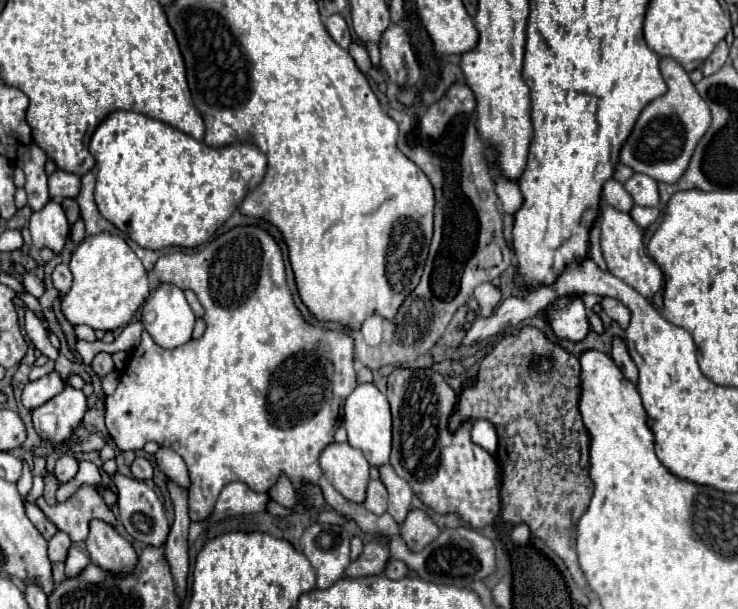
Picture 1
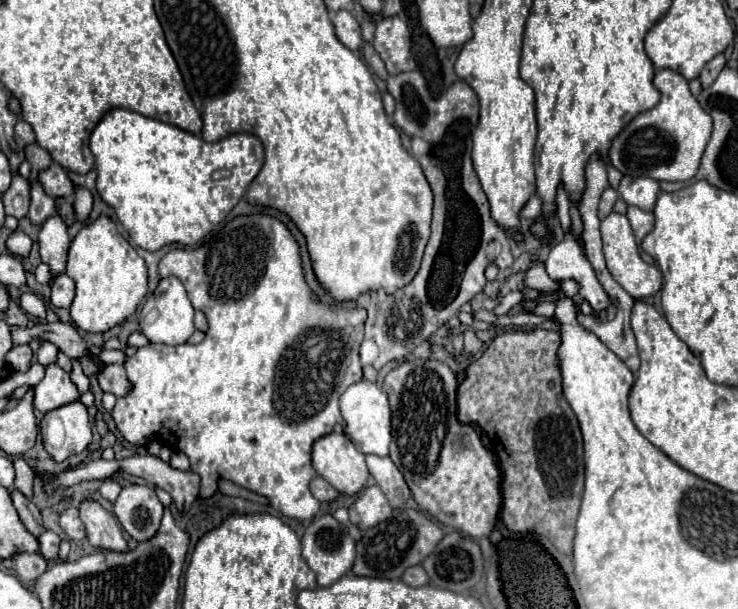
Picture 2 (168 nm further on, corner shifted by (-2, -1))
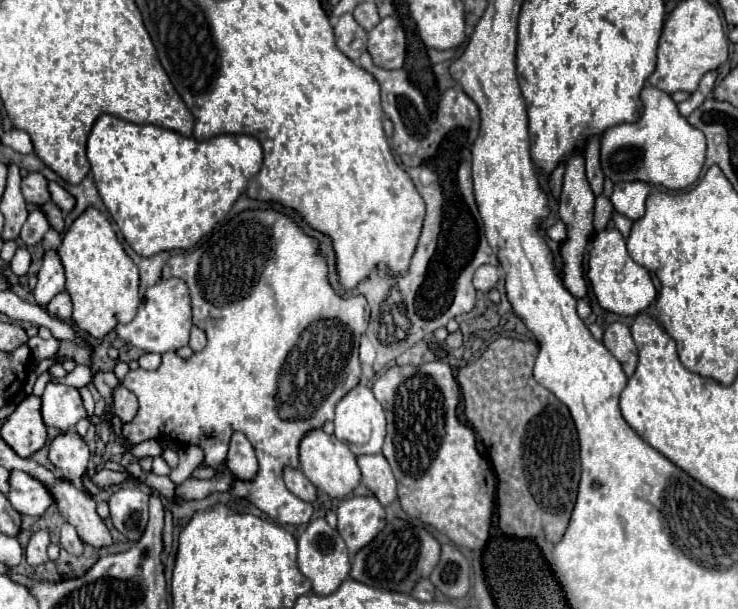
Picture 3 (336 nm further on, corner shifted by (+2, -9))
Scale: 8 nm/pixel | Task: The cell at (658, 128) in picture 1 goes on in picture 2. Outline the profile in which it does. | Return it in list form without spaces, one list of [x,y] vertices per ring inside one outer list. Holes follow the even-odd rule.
[[[657,70],[653,86],[661,92],[655,108],[635,116],[611,142],[609,160],[625,176],[649,176],[653,180],[683,182],[697,174],[701,156],[711,136],[711,116],[689,92],[687,80],[673,70]]]

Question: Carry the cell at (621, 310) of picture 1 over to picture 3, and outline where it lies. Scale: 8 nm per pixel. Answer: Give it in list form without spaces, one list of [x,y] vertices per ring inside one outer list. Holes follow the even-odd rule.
[[[575,154],[567,160],[567,170],[563,178],[563,192],[559,200],[559,216],[567,226],[567,240],[561,242],[561,260],[563,260],[563,286],[575,296],[591,304],[589,298],[589,286],[585,280],[585,270],[583,270],[583,258],[585,258],[585,248],[589,242],[589,236],[593,234],[593,202],[595,196],[589,188],[589,182],[585,178],[585,160],[583,154]]]

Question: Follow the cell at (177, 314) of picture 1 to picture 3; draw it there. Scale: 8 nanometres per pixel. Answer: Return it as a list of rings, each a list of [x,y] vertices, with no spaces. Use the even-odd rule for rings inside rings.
[[[169,278],[169,280],[159,280],[155,286],[151,286],[145,292],[137,316],[129,324],[119,324],[115,330],[125,342],[141,348],[143,352],[163,354],[187,346],[191,326],[193,322],[191,322],[191,302],[189,302],[187,286],[179,278]]]

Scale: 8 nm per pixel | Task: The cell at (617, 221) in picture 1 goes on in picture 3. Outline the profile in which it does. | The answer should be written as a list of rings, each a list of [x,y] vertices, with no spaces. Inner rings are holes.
[[[617,228],[611,230],[601,230],[595,234],[591,252],[589,252],[589,270],[587,278],[591,282],[591,288],[601,304],[601,308],[621,314],[621,316],[635,316],[643,312],[657,296],[657,290],[651,282],[649,272],[639,266],[627,252],[625,248],[625,238]]]

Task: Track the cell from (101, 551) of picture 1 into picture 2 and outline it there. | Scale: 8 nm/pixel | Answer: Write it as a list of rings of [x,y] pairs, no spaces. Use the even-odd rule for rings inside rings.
[[[83,500],[79,504],[79,518],[85,524],[87,540],[91,546],[117,550],[117,552],[127,550],[127,542],[121,534],[121,526],[117,518],[111,512],[107,512],[99,502]]]

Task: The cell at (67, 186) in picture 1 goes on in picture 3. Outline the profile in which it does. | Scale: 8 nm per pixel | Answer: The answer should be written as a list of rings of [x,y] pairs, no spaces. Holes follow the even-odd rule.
[[[29,172],[23,178],[21,188],[23,188],[25,200],[31,202],[31,204],[35,204],[35,206],[43,206],[43,204],[47,204],[51,200],[47,178],[41,172]]]

